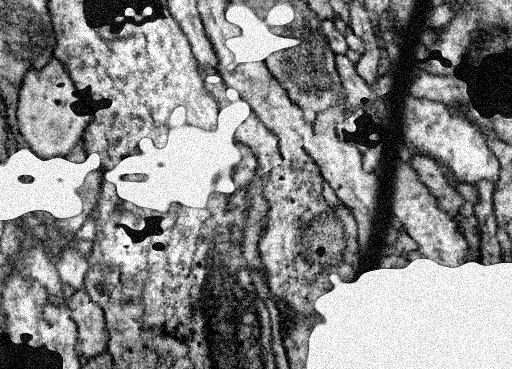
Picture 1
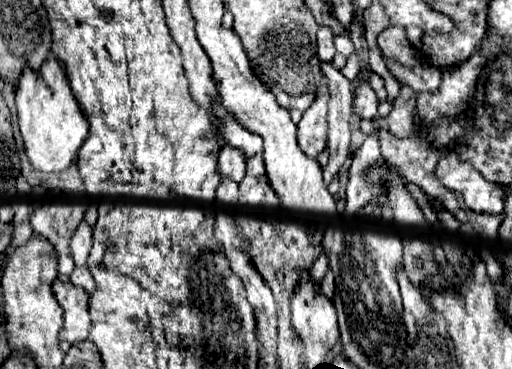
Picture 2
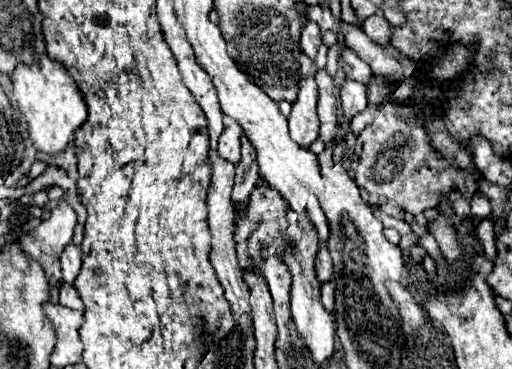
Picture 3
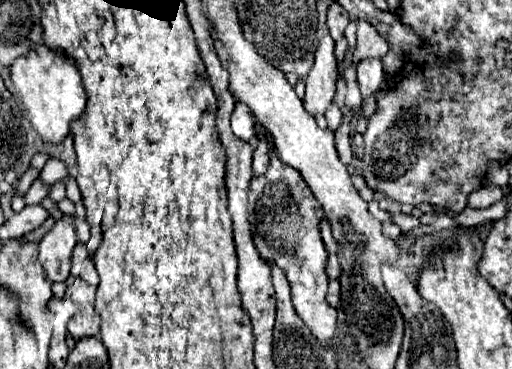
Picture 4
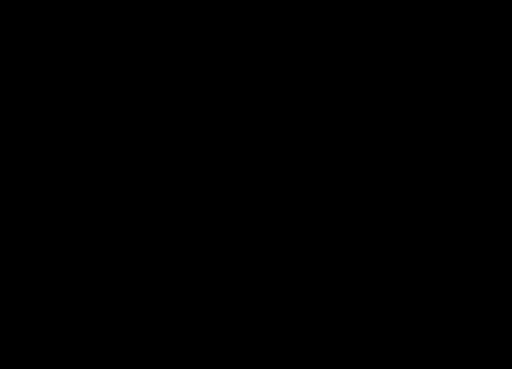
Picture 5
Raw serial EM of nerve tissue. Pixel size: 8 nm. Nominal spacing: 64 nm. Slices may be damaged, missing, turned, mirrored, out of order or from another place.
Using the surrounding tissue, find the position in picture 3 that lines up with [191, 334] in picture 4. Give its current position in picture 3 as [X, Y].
[184, 354]

